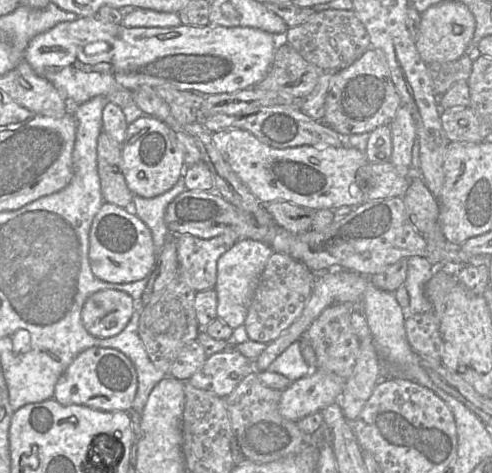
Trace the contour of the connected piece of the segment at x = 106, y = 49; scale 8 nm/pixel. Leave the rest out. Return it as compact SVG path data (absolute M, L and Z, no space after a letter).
M96 16L79 17L71 22L58 23L51 29L34 36L26 47L24 60L29 63L36 74L52 83L72 105L79 105L96 96L107 96L110 93L120 89L134 91L141 86L149 86L154 89L160 86L169 86L179 91L191 91L202 94L202 96L208 96L212 94L235 93L259 84L266 77L268 71L270 70L275 51L282 41L283 38L278 38L273 34L249 27L228 28L209 25L204 27L196 27L181 24L178 27L130 28L124 27L122 24L104 22Z

